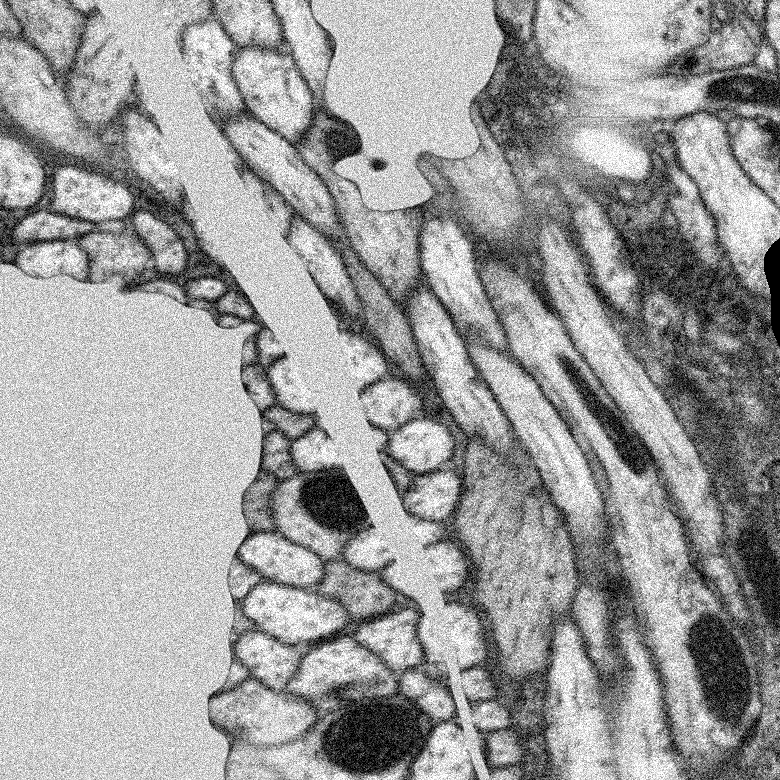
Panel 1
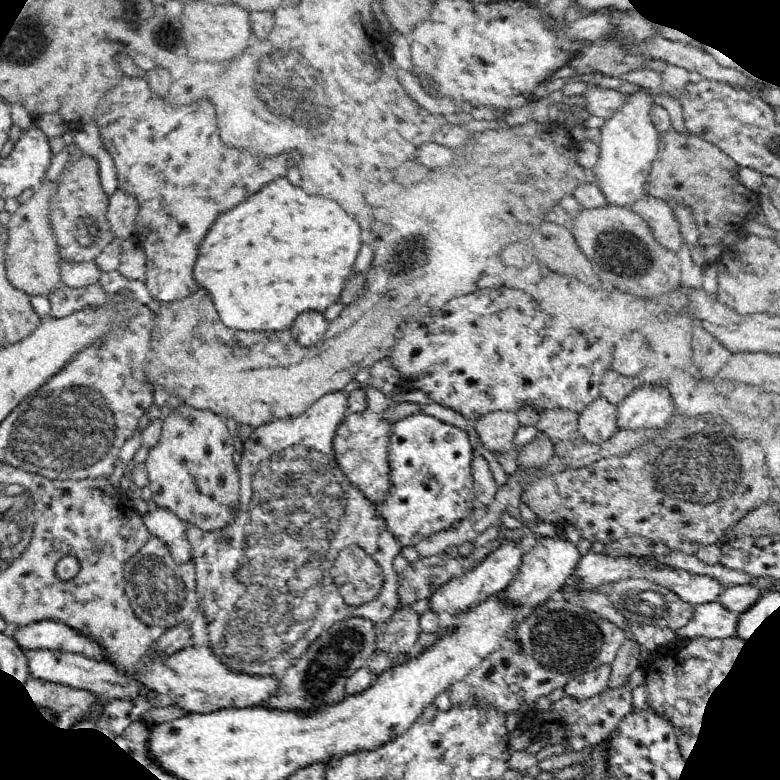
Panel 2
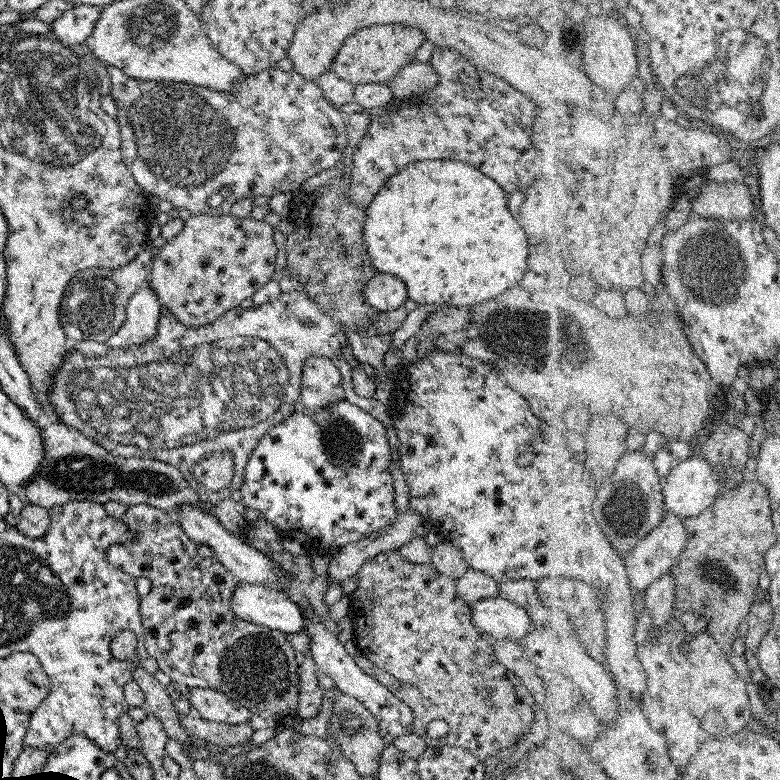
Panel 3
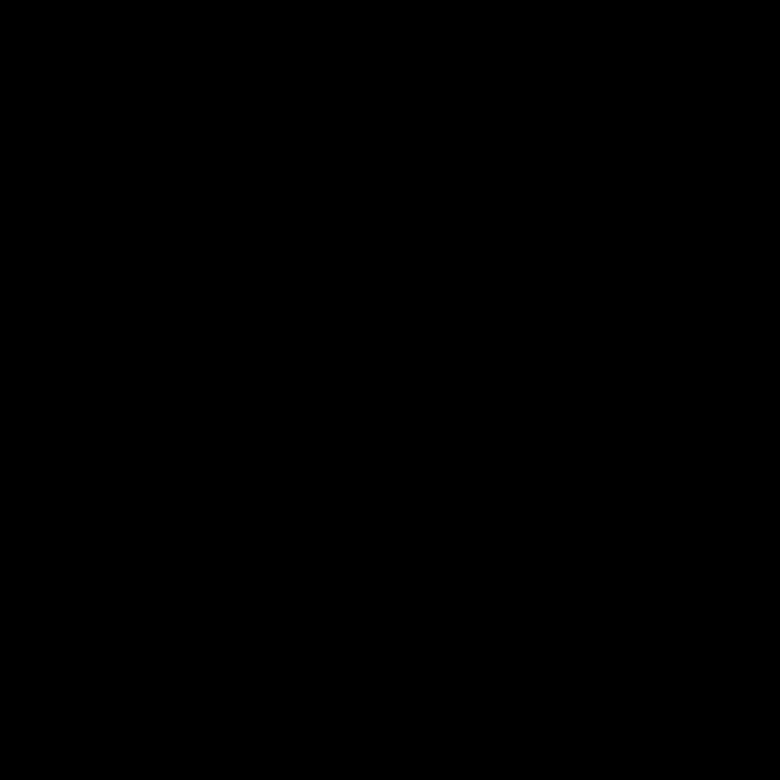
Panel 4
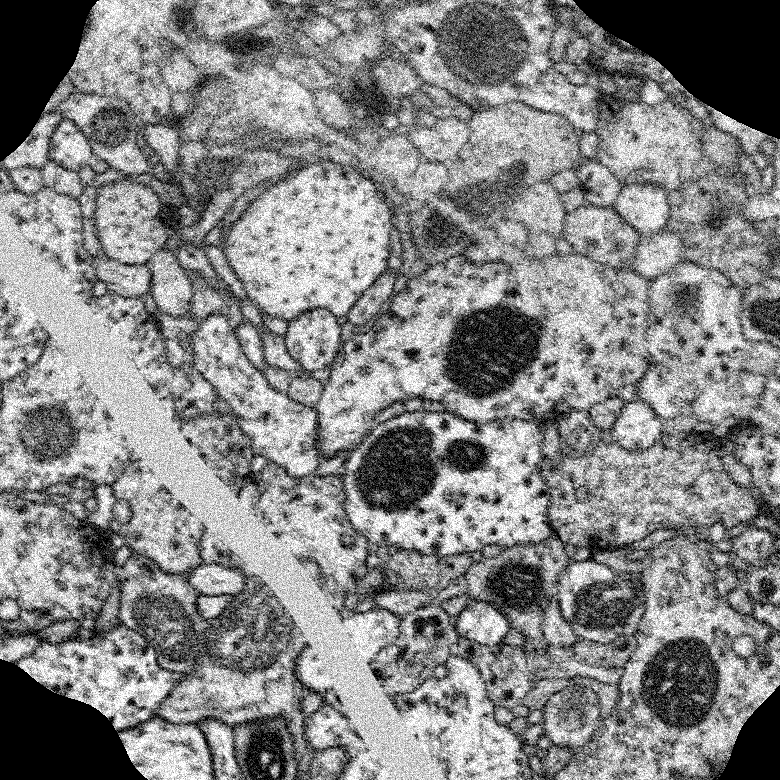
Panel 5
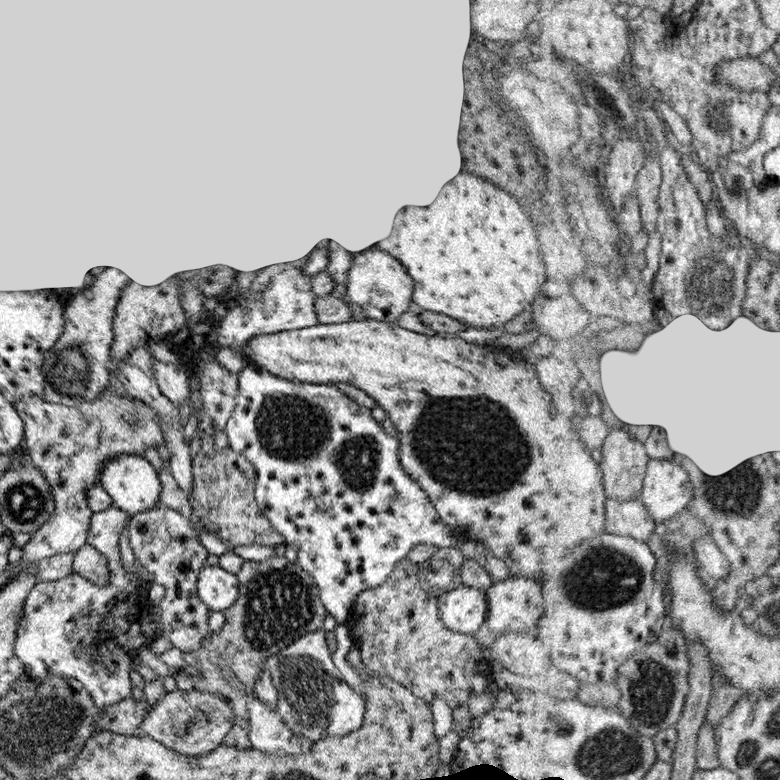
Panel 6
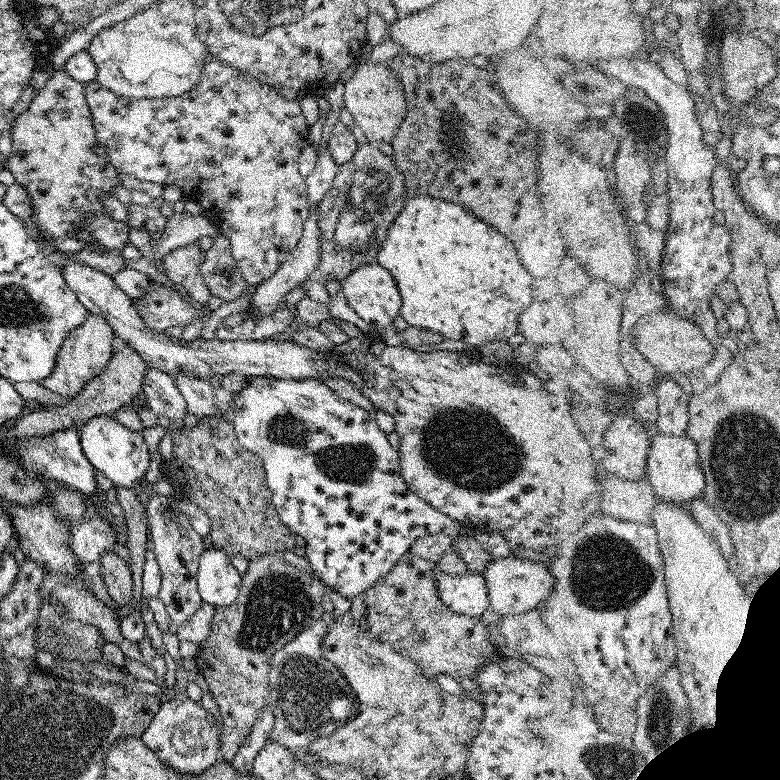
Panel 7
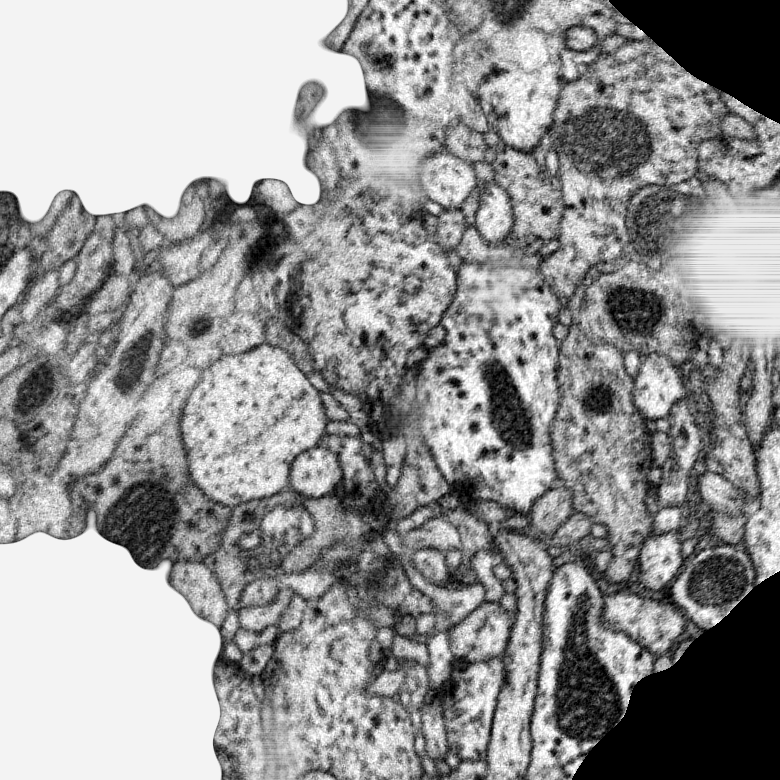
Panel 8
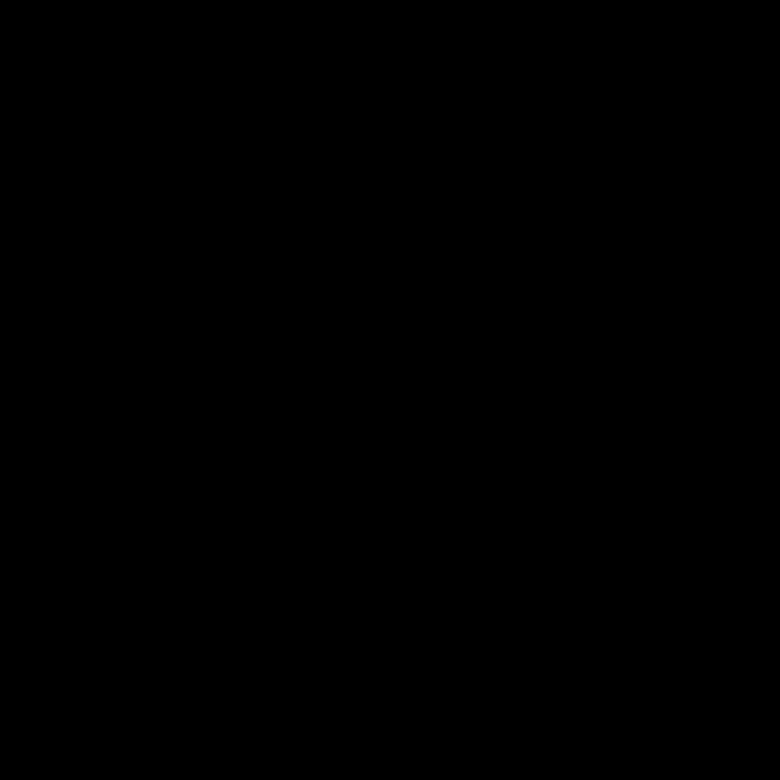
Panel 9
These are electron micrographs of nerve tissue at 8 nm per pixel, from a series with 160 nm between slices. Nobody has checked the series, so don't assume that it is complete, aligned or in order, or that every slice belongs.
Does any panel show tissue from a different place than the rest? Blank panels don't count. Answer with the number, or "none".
1

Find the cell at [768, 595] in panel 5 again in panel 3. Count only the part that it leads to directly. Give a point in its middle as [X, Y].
[397, 773]

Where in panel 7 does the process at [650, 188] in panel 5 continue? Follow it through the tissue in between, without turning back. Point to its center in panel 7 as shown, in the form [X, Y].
[675, 463]

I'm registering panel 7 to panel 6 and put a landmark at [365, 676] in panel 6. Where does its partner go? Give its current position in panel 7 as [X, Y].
[369, 669]

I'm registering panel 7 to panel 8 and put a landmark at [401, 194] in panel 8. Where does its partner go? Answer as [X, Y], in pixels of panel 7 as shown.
[527, 528]

